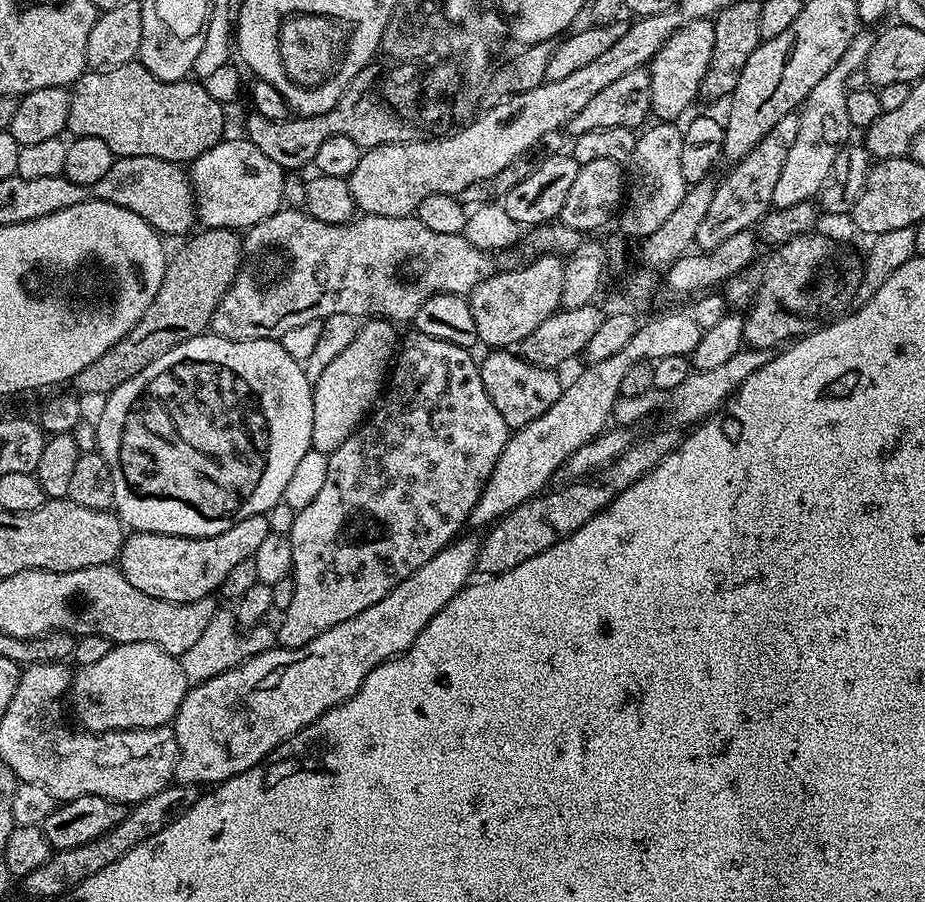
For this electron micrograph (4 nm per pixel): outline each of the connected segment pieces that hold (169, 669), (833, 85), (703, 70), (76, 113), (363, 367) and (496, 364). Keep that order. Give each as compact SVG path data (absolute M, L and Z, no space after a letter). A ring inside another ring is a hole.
M150 642L117 644L110 650L110 654L106 654L106 658L83 665L79 671L70 689L70 708L76 711L80 719L79 727L89 732L115 732L121 728L163 728L171 725L175 721L178 706L182 706L182 698L189 690L179 659Z
M859 30L853 36L853 41L850 42L846 50L843 51L842 56L838 58L838 62L834 66L834 70L830 70L830 74L826 74L826 78L822 78L818 81L818 86L814 86L814 90L810 90L810 94L804 100L804 103L800 105L798 109L798 115L800 121L798 122L798 138L794 138L794 146L790 146L790 154L786 154L786 163L782 166L782 175L778 178L778 182L774 185L774 198L772 199L772 208L785 208L786 206L798 206L798 202L806 202L807 200L812 200L813 198L819 197L820 193L824 190L824 185L827 184L828 179L832 176L832 171L834 170L834 158L838 158L840 149L844 147L845 144L849 143L850 136L848 132L853 131L852 123L850 122L850 114L846 114L846 98L850 91L850 83L848 84L848 79L851 78L855 72L859 73L863 69L866 58L870 58L870 50L874 46L876 41L876 32L872 30Z
M711 19L695 20L683 24L658 50L648 73L652 95L651 115L660 122L676 122L679 116L701 95L702 85L710 70L710 58L714 54L714 23Z
M139 62L123 64L117 68L85 71L84 75L76 81L70 95L72 101L67 131L72 132L73 137L102 138L102 142L110 146L113 157L116 158L149 156L183 165L185 162L196 160L203 152L213 148L226 136L224 132L225 109L214 98L210 98L203 83L192 78L162 82L154 79Z
M368 318L356 329L354 342L318 374L312 385L314 398L314 430L311 451L331 454L356 433L366 417L377 407L382 389L390 376L390 365L398 348L398 335L393 321L385 318Z
M492 350L485 360L479 361L482 374L482 386L490 394L490 402L498 409L498 414L508 423L509 429L515 430L542 418L554 402L564 393L565 381L560 381L561 373L551 368L534 366L530 361L512 350Z

